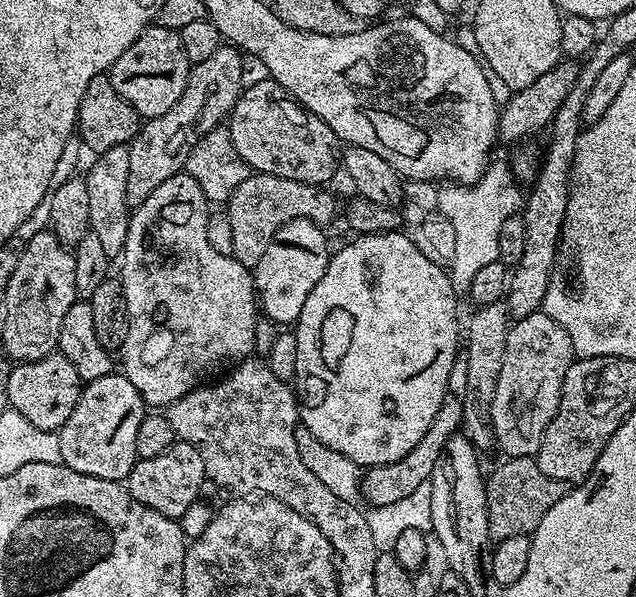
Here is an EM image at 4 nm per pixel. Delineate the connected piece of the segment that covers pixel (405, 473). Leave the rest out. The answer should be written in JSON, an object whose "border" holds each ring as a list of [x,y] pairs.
{"border":[[[461,352],[458,353],[449,373],[448,393],[441,405],[441,411],[435,416],[431,428],[427,428],[423,440],[419,444],[415,444],[415,448],[411,448],[411,452],[407,452],[407,456],[403,456],[403,460],[395,460],[386,466],[370,466],[362,473],[360,497],[366,498],[370,507],[380,508],[387,504],[399,504],[399,500],[407,500],[407,496],[411,496],[411,492],[415,492],[415,488],[419,488],[419,484],[423,484],[433,477],[435,464],[439,464],[439,456],[443,452],[447,440],[451,440],[451,436],[461,430],[461,417],[463,416],[461,395],[465,393],[466,388],[467,356]]]}

